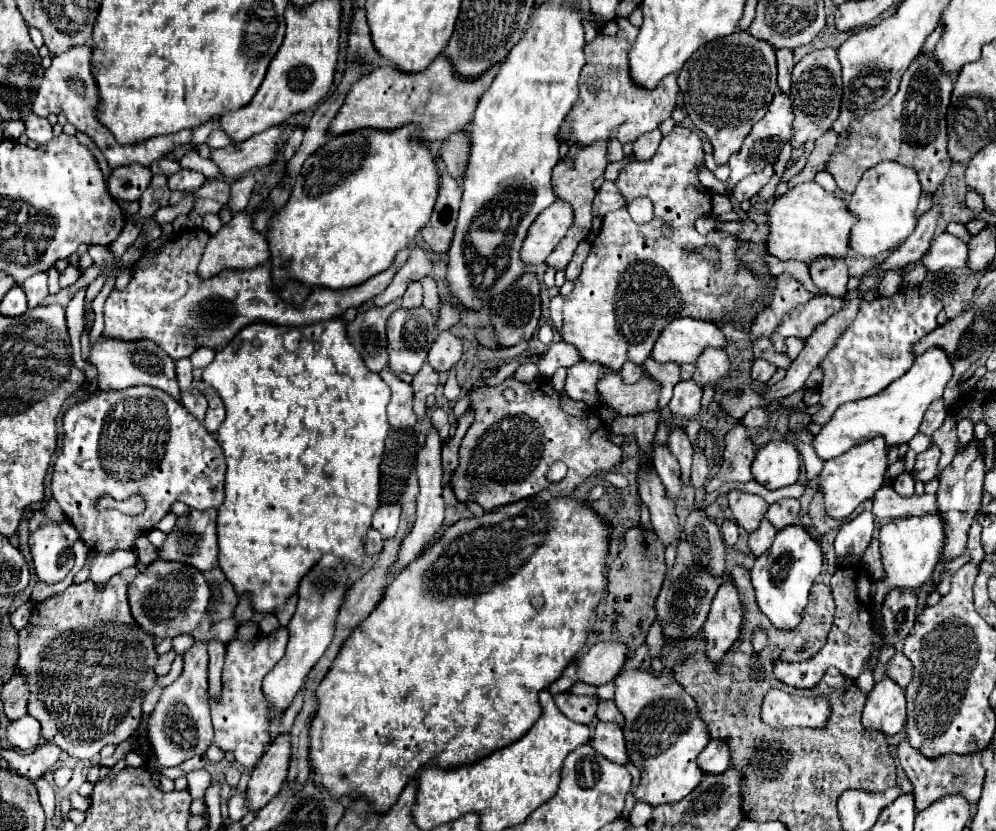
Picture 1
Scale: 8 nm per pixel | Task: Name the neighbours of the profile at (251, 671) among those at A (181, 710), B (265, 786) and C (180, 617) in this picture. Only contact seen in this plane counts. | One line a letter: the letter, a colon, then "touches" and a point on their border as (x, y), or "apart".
A: touches (211, 720)
B: touches (260, 759)
C: apart

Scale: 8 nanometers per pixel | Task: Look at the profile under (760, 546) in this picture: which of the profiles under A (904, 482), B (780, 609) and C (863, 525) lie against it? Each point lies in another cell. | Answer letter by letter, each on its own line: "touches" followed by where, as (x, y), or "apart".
A: apart
B: touches (769, 546)
C: apart

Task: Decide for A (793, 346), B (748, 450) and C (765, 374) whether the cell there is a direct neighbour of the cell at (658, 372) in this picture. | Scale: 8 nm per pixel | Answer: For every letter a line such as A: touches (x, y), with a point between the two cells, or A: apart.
A: apart
B: apart
C: apart

